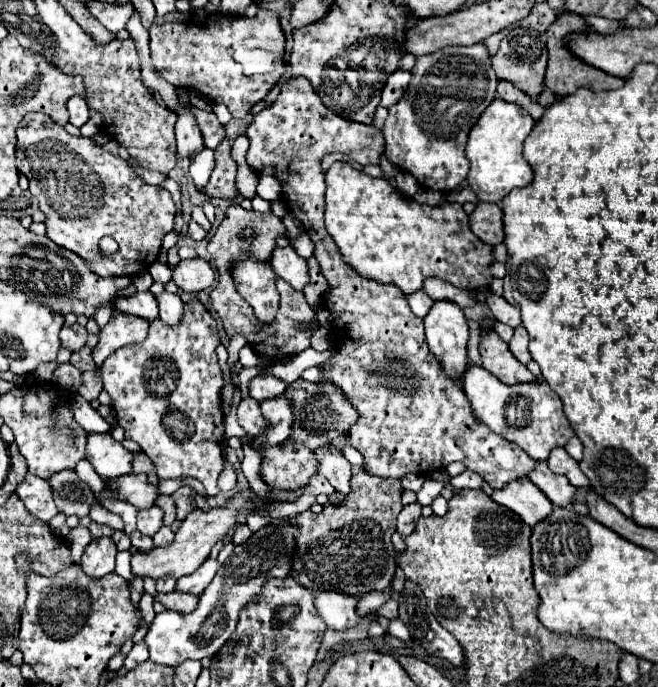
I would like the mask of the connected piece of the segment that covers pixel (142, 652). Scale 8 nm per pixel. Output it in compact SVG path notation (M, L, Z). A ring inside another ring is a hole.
M138 641L138 643L134 643L132 651L126 655L126 659L124 659L124 667L126 667L126 669L138 667L138 665L144 663L146 659L148 659L148 647L146 647L144 641Z

